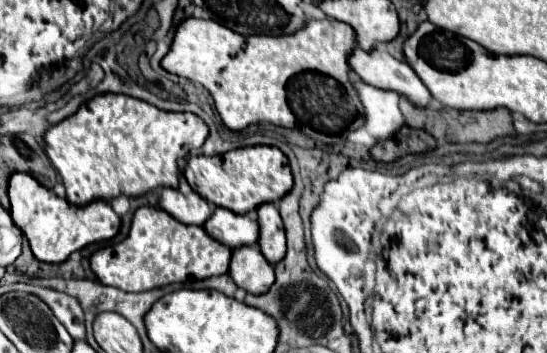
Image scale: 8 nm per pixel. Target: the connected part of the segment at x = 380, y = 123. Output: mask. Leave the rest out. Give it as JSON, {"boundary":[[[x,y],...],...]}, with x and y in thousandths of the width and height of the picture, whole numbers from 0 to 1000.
{"boundary":[[[645,224],[645,241],[671,320],[667,365],[689,394],[715,388],[740,348],[729,314],[729,269],[711,252],[686,252],[653,224]]]}

